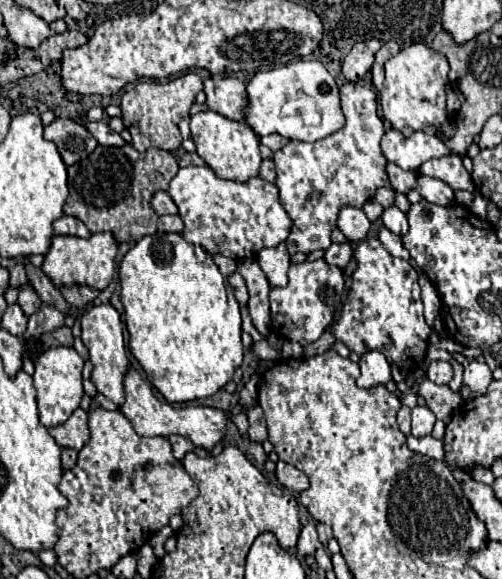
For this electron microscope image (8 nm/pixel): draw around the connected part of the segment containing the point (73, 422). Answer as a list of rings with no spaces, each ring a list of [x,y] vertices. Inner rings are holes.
[[[77,408],[69,420],[63,424],[57,424],[49,428],[49,434],[55,438],[55,442],[63,448],[81,450],[85,442],[89,440],[89,426],[87,426],[87,412],[83,408]]]

